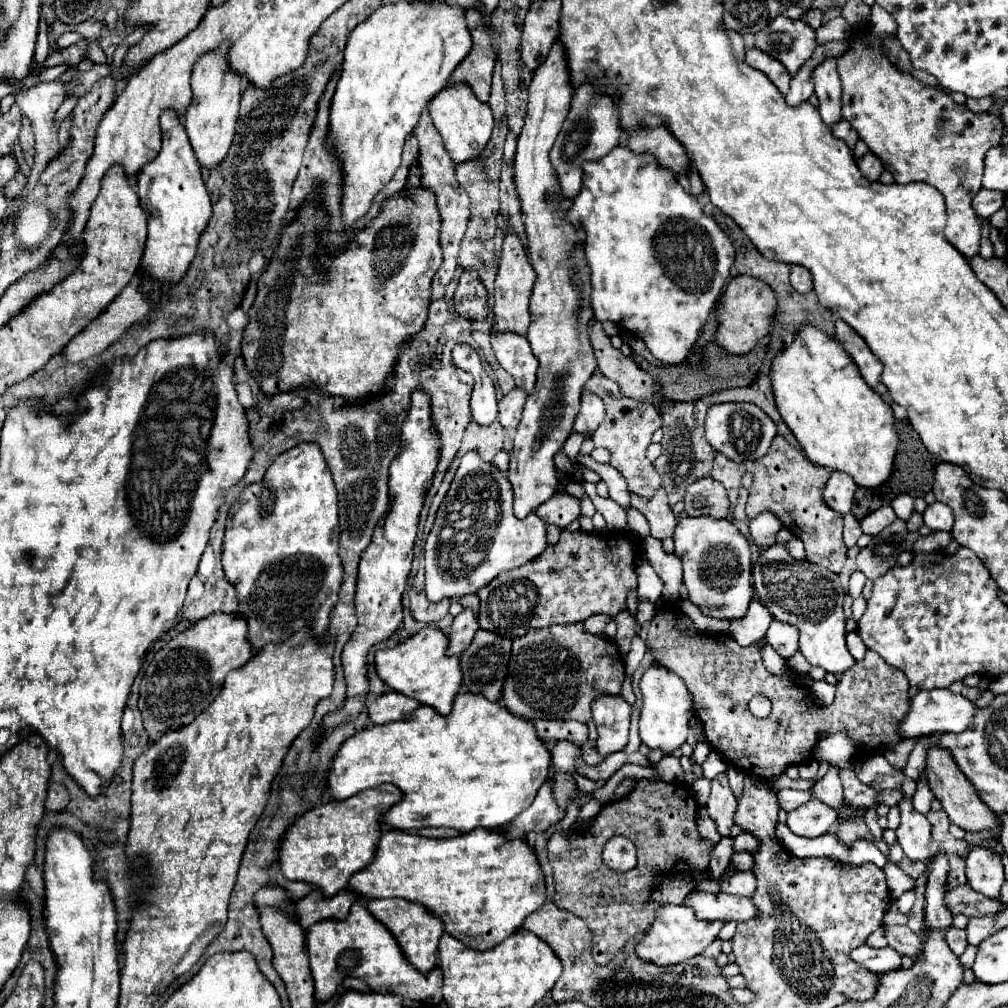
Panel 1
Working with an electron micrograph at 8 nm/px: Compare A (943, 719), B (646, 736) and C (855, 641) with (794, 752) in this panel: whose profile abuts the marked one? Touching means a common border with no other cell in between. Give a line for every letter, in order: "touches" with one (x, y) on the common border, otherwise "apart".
A: touches (904, 719)
B: touches (684, 684)
C: touches (862, 658)

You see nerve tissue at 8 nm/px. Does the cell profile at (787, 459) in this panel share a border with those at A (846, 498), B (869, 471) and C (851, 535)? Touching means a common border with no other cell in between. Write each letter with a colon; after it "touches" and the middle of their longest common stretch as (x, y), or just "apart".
A: touches (826, 502)
B: touches (814, 463)
C: touches (841, 533)

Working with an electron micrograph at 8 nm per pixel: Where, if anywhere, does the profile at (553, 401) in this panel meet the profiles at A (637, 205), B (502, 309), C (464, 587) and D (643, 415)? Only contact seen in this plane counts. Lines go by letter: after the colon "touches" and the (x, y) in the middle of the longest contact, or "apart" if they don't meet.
A: touches (586, 264)
B: touches (530, 296)
C: touches (513, 499)
D: touches (585, 382)

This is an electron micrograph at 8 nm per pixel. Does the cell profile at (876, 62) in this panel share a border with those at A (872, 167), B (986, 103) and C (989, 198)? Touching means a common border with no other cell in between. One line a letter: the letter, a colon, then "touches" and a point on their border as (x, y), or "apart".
A: touches (878, 157)
B: touches (974, 111)
C: touches (972, 205)

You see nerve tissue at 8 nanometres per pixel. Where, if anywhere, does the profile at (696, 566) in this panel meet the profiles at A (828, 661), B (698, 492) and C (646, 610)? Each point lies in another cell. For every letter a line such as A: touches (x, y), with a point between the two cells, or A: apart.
A: touches (752, 581)
B: touches (705, 515)
C: apart

